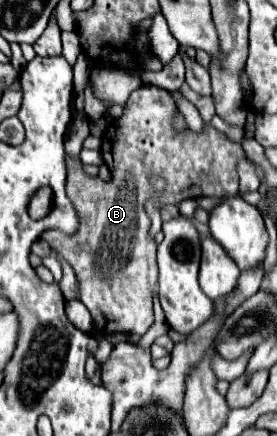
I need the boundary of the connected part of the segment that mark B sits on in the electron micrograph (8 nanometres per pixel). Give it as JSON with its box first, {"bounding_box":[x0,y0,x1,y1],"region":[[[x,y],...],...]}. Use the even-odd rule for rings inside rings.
{"bounding_box":[42,87,244,336],"region":[[[158,87],[132,91],[124,115],[114,119],[102,139],[102,157],[113,181],[88,177],[80,161],[68,161],[66,195],[80,217],[80,229],[74,235],[64,235],[58,229],[42,233],[42,239],[72,265],[78,281],[78,301],[92,313],[96,333],[100,335],[124,331],[143,336],[154,323],[152,299],[158,287],[158,265],[156,243],[148,237],[150,217],[144,203],[148,199],[156,203],[180,203],[184,197],[196,195],[238,195],[236,163],[244,157],[240,143],[232,143],[208,123],[204,125],[204,133],[176,133],[170,125],[174,113],[176,105],[168,91]],[[154,175],[166,181],[162,193],[150,185],[150,177]]]}

